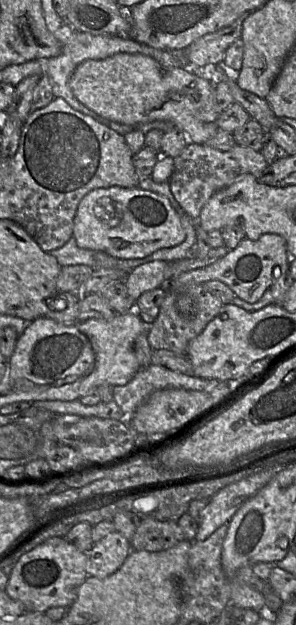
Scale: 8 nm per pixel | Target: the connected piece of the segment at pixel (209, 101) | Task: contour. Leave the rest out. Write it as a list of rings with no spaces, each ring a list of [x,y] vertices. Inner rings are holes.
[[[118,53],[106,59],[87,60],[81,63],[70,78],[74,97],[83,105],[110,121],[138,127],[144,123],[166,120],[180,128],[191,143],[205,144],[219,130],[214,85],[183,68],[167,68],[151,57],[142,54]]]

